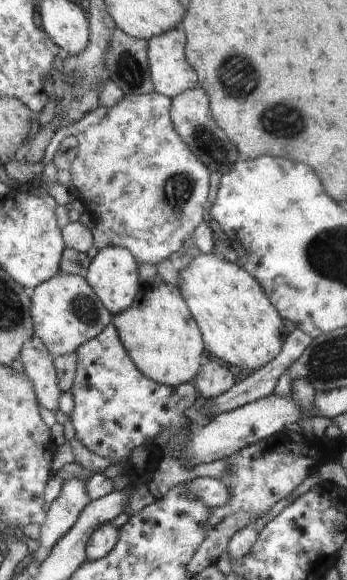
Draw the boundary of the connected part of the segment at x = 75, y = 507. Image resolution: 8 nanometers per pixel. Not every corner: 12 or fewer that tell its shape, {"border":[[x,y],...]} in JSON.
{"border":[[85,480],[64,482],[41,526],[43,564],[91,501]]}

